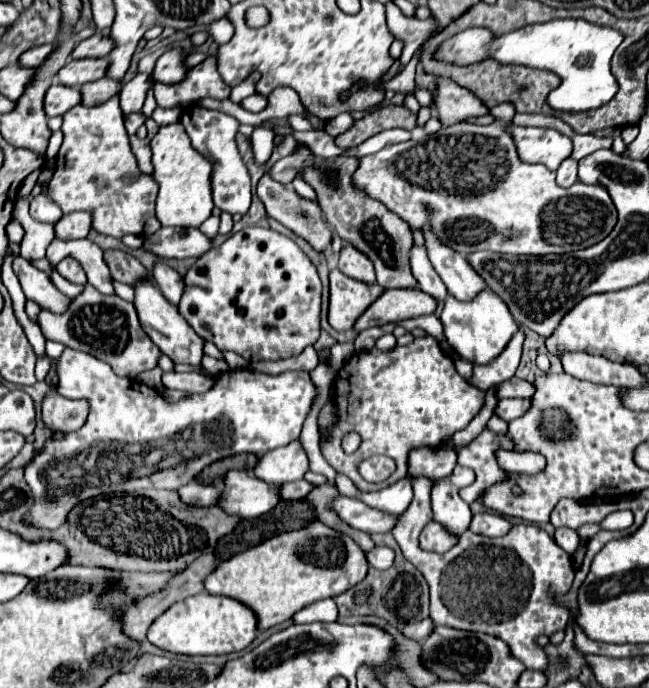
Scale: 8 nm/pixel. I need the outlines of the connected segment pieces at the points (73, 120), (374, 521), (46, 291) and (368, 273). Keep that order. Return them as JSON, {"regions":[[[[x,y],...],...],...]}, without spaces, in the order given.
{"regions":[[[[118,96],[100,106],[78,104],[64,114],[64,142],[56,156],[56,172],[48,182],[48,196],[62,212],[92,212],[92,226],[100,234],[122,238],[126,234],[148,236],[160,230],[154,216],[156,182],[142,176],[136,158],[130,150],[130,140],[124,128],[124,114],[118,106]]],[[[338,496],[332,504],[332,508],[338,512],[338,516],[348,522],[350,526],[366,532],[390,532],[392,526],[396,526],[398,518],[388,518],[382,510],[372,510],[368,504],[362,504],[360,500]]],[[[18,256],[14,260],[14,274],[18,276],[26,298],[38,302],[40,308],[48,308],[56,314],[62,314],[68,308],[70,298],[66,298],[62,292],[58,292],[56,286],[50,282],[50,276],[46,272],[38,270],[36,266],[32,266],[28,260]]],[[[344,244],[344,248],[340,250],[338,270],[344,272],[346,276],[366,282],[366,284],[376,282],[374,266],[372,266],[370,258],[366,258],[366,254],[360,254],[360,250],[356,250],[354,246],[348,246],[348,244]]]]}

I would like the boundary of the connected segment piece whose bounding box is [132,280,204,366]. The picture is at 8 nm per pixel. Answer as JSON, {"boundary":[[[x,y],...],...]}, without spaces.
{"boundary":[[[138,280],[134,286],[134,306],[138,310],[138,318],[140,324],[144,328],[144,332],[152,338],[152,342],[166,354],[170,356],[176,364],[194,364],[198,366],[202,360],[202,348],[204,348],[204,340],[192,330],[192,326],[188,326],[188,322],[184,322],[184,318],[180,316],[178,308],[172,306],[162,294],[160,290],[156,290],[156,284],[152,280]]]}

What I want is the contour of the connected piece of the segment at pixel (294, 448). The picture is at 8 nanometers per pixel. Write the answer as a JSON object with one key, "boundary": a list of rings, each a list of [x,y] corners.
{"boundary":[[[294,440],[288,446],[280,446],[264,454],[254,468],[254,474],[266,482],[286,484],[286,482],[304,478],[304,474],[308,472],[308,466],[310,462],[306,452],[302,450],[300,440]]]}

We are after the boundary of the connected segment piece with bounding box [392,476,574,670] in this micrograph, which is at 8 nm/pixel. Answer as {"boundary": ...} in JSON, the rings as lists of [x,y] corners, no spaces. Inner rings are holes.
{"boundary":[[[412,478],[412,488],[414,488],[414,498],[398,522],[398,526],[392,530],[398,546],[402,548],[404,558],[408,558],[426,578],[430,586],[430,618],[434,624],[450,626],[450,628],[460,628],[460,630],[470,630],[470,632],[484,632],[490,636],[496,636],[504,640],[512,654],[524,662],[526,668],[530,670],[546,670],[548,668],[548,658],[542,648],[536,646],[534,638],[544,634],[552,636],[556,630],[562,630],[568,624],[570,612],[566,608],[554,606],[550,600],[550,592],[554,594],[566,594],[572,586],[574,580],[574,564],[572,556],[566,554],[554,538],[548,536],[546,530],[532,526],[532,524],[516,524],[506,536],[502,538],[486,538],[478,536],[470,530],[466,530],[460,538],[460,542],[450,548],[444,554],[436,552],[426,552],[420,548],[418,536],[421,531],[433,519],[432,508],[430,508],[430,490],[432,490],[432,480],[428,478]]]}

